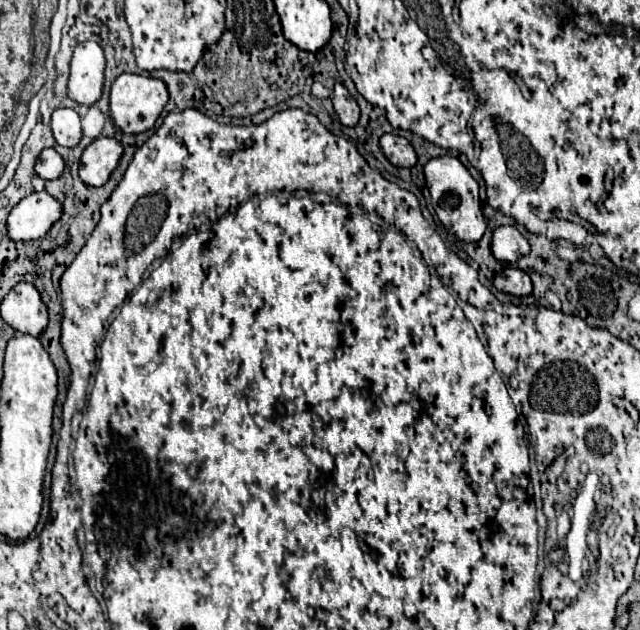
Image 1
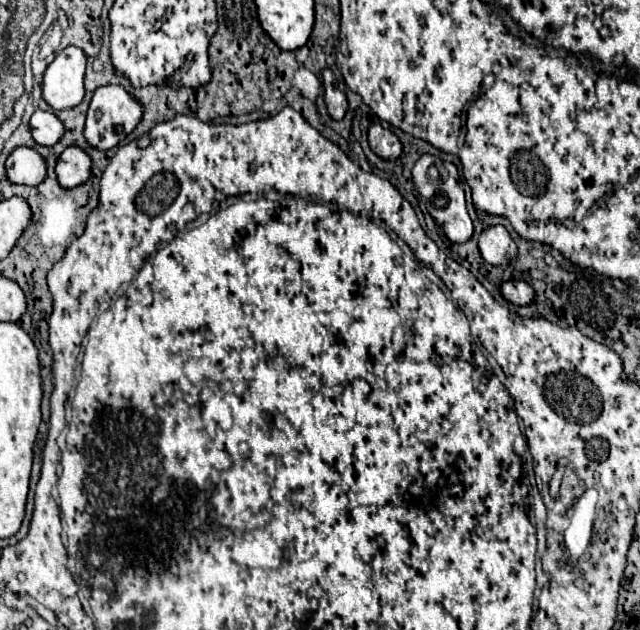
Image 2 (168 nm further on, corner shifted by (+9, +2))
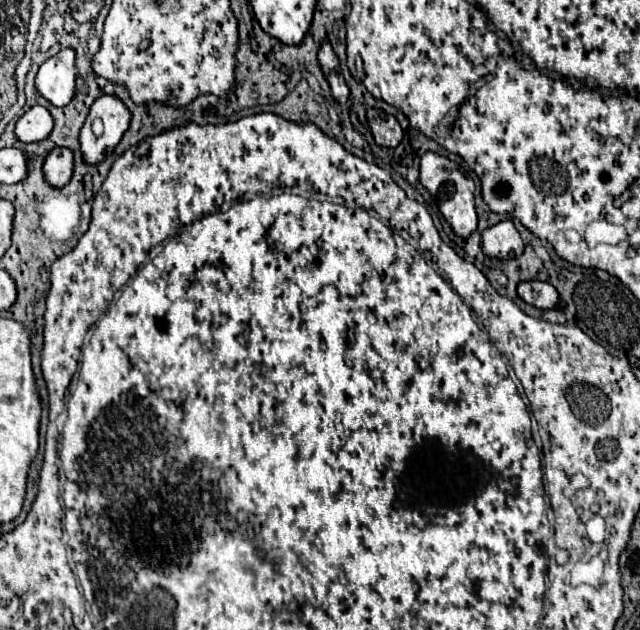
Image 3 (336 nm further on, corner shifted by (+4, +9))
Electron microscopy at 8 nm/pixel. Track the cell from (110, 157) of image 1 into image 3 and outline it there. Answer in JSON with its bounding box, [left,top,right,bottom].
[43,148,73,188]

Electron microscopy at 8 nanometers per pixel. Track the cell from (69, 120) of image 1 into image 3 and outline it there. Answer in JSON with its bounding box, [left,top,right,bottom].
[15,106,53,142]

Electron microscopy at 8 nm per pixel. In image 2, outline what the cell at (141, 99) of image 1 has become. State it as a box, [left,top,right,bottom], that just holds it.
[84,85,142,151]

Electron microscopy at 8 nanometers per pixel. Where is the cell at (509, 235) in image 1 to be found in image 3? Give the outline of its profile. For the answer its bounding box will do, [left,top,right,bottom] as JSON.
[481,220,523,258]

